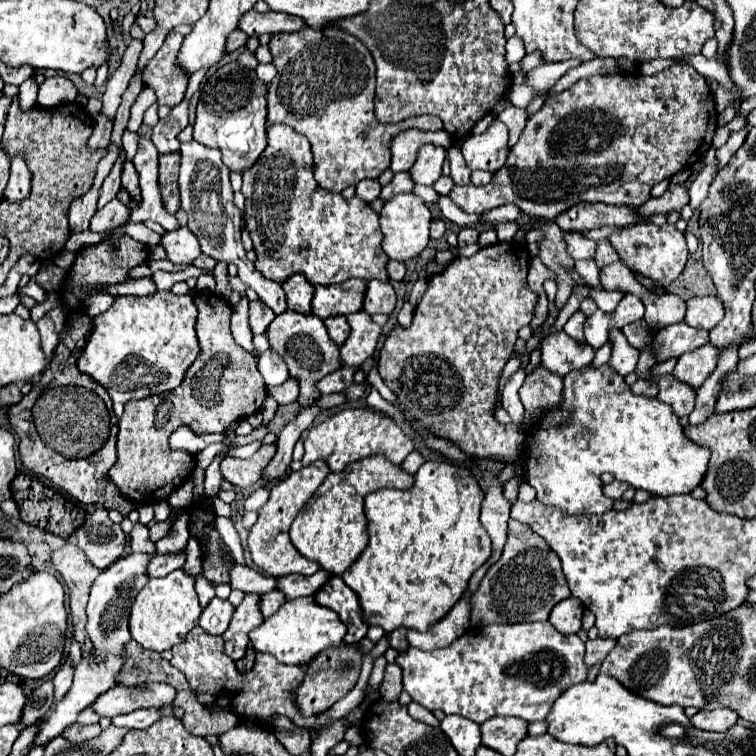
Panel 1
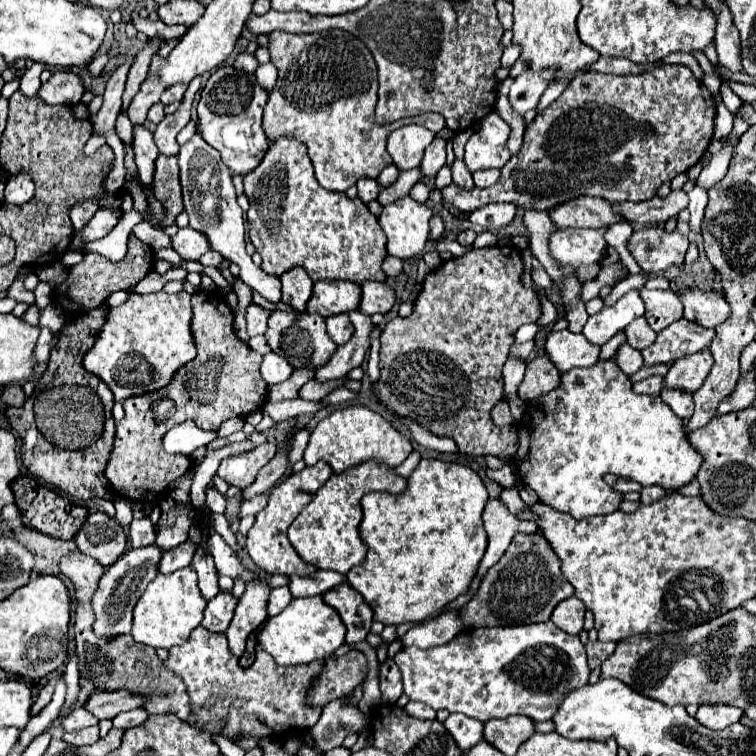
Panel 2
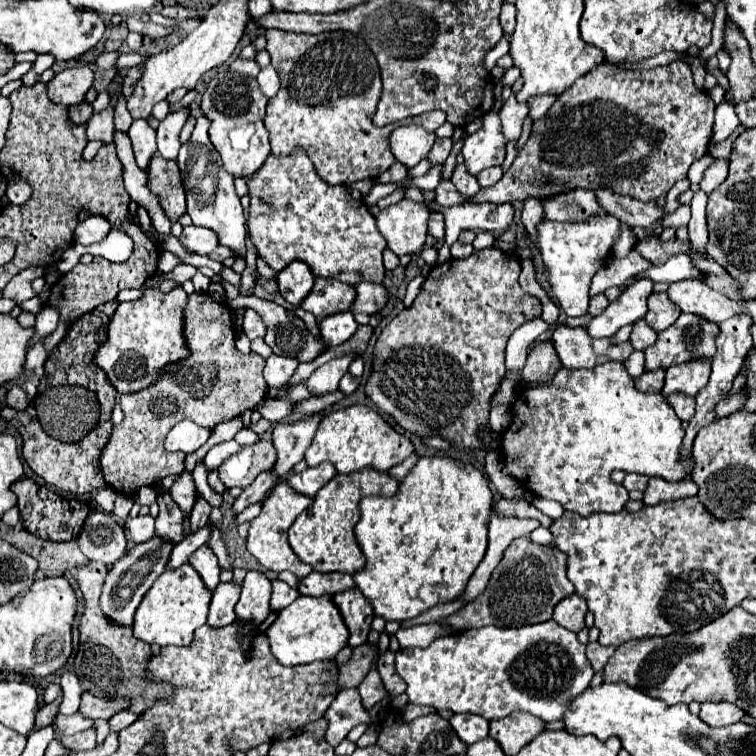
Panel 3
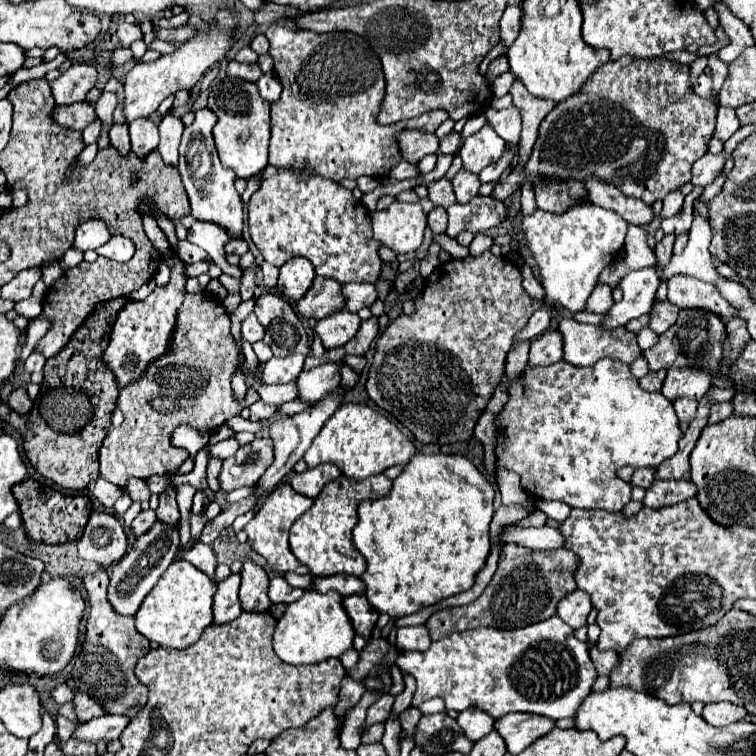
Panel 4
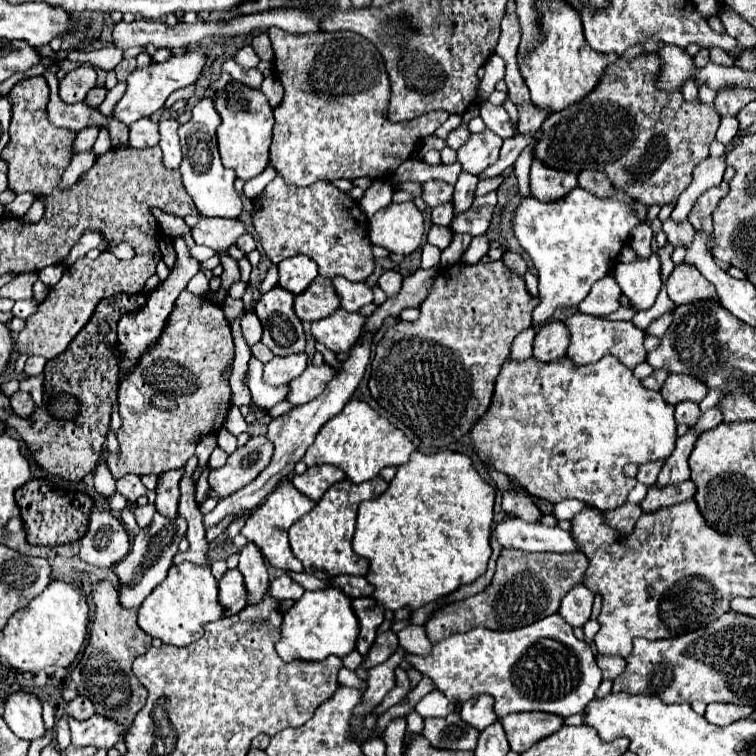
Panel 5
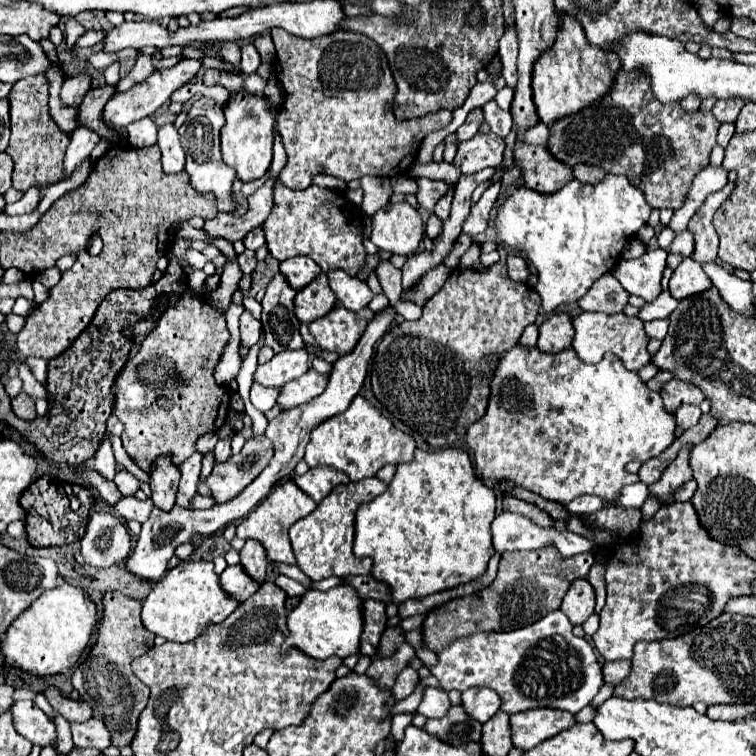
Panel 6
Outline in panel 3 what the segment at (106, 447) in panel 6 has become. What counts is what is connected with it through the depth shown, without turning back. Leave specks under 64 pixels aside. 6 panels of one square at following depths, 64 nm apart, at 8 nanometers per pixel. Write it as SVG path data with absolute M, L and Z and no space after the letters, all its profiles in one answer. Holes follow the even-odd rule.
M104 486L104 488L98 488L92 492L94 500L98 502L98 506L104 510L104 512L112 512L114 508L114 500L118 496L118 492L112 488L112 486Z

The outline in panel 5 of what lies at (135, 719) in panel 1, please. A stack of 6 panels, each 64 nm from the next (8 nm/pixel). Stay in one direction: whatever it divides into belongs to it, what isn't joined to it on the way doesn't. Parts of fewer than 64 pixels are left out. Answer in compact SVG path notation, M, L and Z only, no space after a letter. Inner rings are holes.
M92 716L84 722L68 718L68 724L74 746L96 746L108 750L120 740L120 726L104 716Z

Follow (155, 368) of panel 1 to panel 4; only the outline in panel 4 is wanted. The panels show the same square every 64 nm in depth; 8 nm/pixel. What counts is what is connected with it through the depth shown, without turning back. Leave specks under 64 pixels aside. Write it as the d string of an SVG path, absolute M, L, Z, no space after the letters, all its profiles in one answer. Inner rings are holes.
M178 260L172 266L172 276L166 286L158 286L146 300L128 302L124 306L124 310L120 310L120 314L114 322L110 344L104 350L104 362L106 362L106 366L110 366L114 370L120 386L134 382L144 372L144 368L148 366L148 362L152 358L166 354L170 334L172 334L172 328L176 322L176 310L182 306L182 298L186 292L184 290L186 280L188 280L186 266L188 264L184 260Z

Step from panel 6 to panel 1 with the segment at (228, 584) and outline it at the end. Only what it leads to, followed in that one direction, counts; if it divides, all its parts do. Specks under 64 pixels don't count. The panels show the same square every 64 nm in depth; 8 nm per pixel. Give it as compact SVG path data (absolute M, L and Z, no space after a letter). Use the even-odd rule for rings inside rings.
M212 598L210 604L204 608L202 616L200 616L200 626L214 636L220 636L226 632L230 620L232 620L232 612L234 606L228 600L222 598Z

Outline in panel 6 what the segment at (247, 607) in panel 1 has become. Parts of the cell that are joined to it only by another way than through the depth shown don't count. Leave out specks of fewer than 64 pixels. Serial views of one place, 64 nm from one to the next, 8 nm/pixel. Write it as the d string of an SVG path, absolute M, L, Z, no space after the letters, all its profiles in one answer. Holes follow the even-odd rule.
M246 540L244 548L240 550L240 564L244 566L244 570L248 570L248 574L254 580L264 582L266 566L268 566L268 556L266 556L266 550L264 550L264 546L260 542Z

